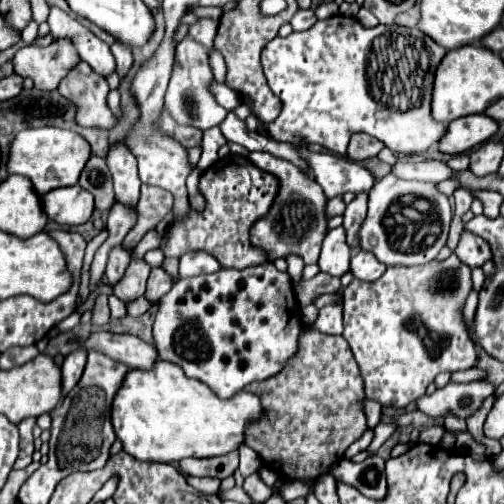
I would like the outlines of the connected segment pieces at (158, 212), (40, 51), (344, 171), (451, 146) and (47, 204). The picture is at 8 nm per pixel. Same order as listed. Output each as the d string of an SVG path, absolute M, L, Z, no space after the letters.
M142 184L140 190L140 202L138 202L138 224L134 230L128 232L122 246L126 250L134 248L140 238L148 232L148 228L156 228L156 224L162 220L173 206L173 195L156 186Z
M54 38L48 46L26 46L14 56L14 72L32 78L34 86L42 92L58 90L62 78L76 68L82 58L68 38Z
M306 146L294 148L300 150L302 158L308 158L310 170L328 198L344 192L368 192L374 184L374 176L360 162L336 154L314 154L308 152Z
M472 114L456 118L448 124L446 134L442 136L438 150L444 154L462 154L486 140L490 140L498 130L498 124L484 116L484 114Z
M82 186L56 188L40 196L46 216L62 226L78 226L92 218L94 198Z

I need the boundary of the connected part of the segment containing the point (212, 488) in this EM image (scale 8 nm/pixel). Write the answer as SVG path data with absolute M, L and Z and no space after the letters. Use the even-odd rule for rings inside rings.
M186 478L186 480L190 486L198 488L204 494L216 494L220 488L220 480L216 480L216 478Z

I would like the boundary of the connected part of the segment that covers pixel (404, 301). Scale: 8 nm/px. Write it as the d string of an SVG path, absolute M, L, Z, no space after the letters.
M454 254L444 262L388 266L374 282L352 280L344 290L342 336L360 366L368 400L406 408L424 396L440 372L454 374L476 366L476 348L458 318L470 290L470 268Z

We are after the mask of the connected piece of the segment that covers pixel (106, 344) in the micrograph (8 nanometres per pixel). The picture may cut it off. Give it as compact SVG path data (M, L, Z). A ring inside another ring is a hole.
M96 332L90 338L82 340L80 344L84 350L96 348L108 354L110 358L130 366L130 368L142 368L150 370L156 360L156 348L152 344L146 344L144 340L130 336L130 334L112 334L112 332Z

